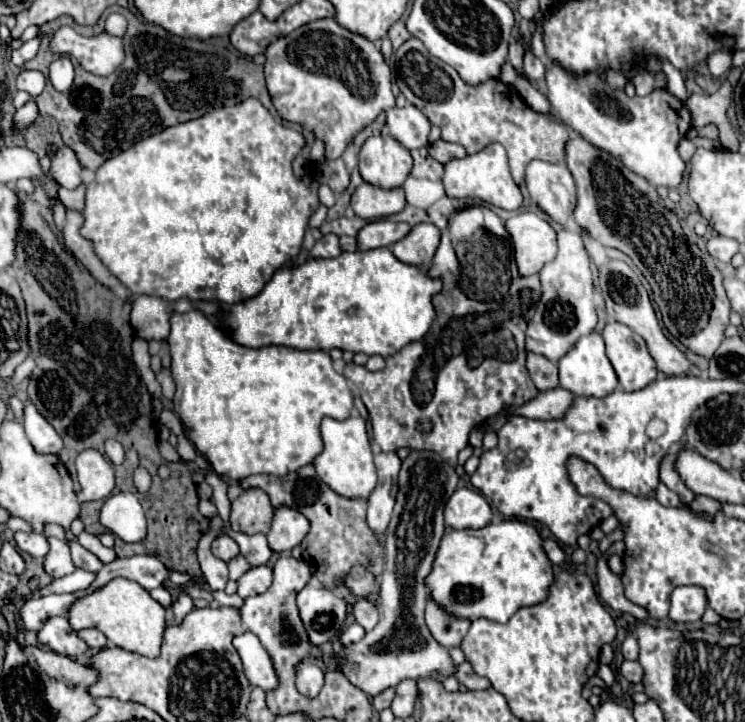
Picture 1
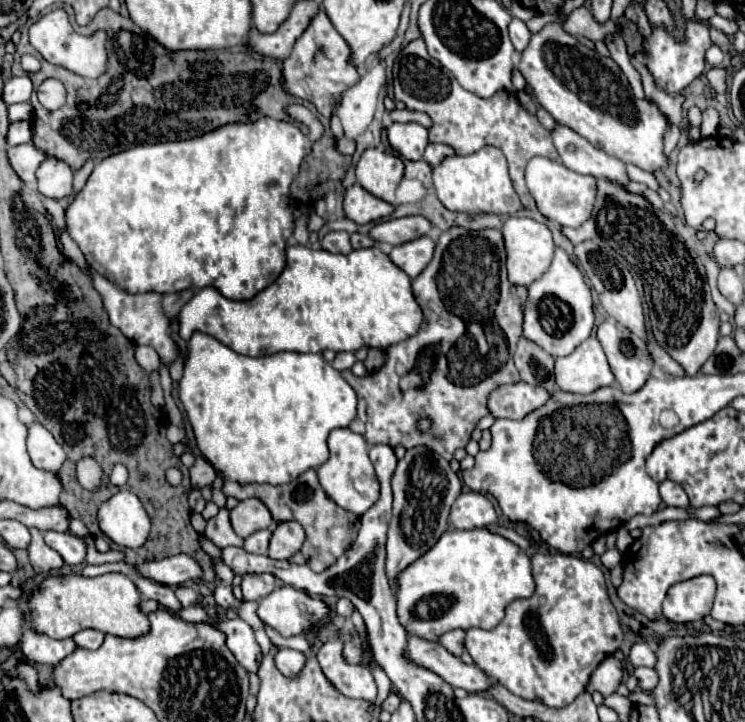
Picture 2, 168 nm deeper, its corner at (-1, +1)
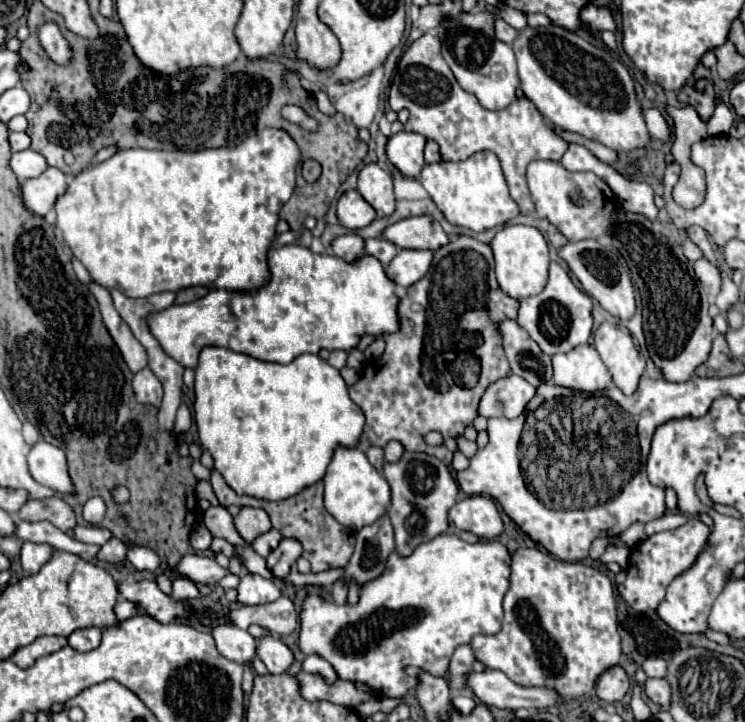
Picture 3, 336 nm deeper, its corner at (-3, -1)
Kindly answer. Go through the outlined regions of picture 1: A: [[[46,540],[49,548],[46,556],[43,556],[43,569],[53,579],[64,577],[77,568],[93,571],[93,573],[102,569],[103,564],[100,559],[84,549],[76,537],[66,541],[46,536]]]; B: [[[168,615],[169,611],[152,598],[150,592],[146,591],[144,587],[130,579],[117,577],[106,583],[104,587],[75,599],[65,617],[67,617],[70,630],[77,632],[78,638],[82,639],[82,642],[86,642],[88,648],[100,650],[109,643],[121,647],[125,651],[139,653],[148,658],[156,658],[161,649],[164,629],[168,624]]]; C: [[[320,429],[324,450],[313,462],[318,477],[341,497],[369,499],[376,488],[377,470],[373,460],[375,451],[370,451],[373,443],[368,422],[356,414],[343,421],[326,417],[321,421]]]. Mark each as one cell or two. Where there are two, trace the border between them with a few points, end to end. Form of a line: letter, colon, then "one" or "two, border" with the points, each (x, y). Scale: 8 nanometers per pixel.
A: two, border (67, 541), (66, 545), (69, 548), (70, 560), (77, 567)
B: two, border (77, 632), (82, 628), (94, 627), (105, 636), (108, 642)
C: one

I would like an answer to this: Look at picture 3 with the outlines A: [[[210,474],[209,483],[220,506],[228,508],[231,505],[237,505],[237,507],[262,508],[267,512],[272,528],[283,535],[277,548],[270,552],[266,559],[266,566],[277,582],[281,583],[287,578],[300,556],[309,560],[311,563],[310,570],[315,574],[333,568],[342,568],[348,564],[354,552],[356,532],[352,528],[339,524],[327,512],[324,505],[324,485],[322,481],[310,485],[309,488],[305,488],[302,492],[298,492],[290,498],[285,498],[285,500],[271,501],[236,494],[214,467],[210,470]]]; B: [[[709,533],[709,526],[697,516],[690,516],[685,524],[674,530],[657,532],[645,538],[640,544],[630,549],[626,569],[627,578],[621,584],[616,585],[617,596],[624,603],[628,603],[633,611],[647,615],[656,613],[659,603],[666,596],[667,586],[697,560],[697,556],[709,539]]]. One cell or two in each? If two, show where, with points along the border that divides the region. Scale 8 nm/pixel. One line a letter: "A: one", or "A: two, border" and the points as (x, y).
A: two, border (283, 537), (296, 539), (300, 543), (302, 555)
B: one

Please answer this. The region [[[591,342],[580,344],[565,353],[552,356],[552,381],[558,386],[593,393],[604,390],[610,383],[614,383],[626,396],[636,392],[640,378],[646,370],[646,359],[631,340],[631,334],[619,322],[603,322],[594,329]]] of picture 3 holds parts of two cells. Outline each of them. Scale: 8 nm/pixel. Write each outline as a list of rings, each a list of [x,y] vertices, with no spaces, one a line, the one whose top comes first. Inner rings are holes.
[[[603,322],[593,331],[591,343],[607,366],[612,383],[626,396],[632,395],[646,370],[646,359],[639,354],[631,334],[619,322]]]
[[[591,342],[552,356],[552,381],[558,386],[593,393],[612,383],[611,375]]]

